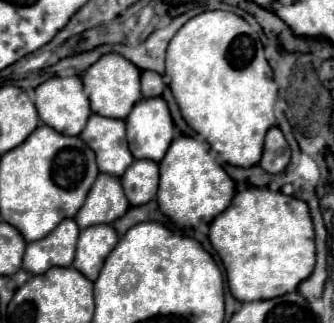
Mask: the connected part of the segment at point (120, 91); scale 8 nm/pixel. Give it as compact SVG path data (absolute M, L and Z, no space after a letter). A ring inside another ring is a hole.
M116 53L102 55L92 67L88 67L82 75L84 89L90 97L90 107L98 115L112 115L114 119L126 119L128 111L134 107L134 103L142 97L140 95L140 69L132 67L128 59Z

